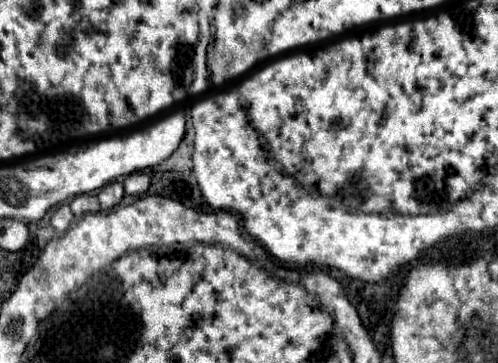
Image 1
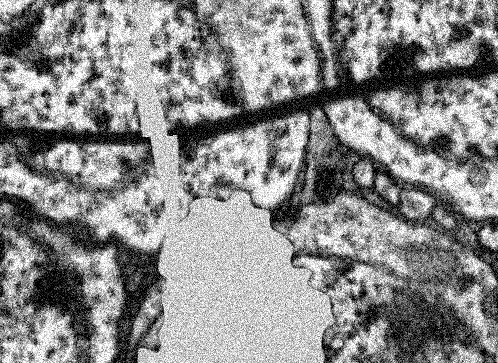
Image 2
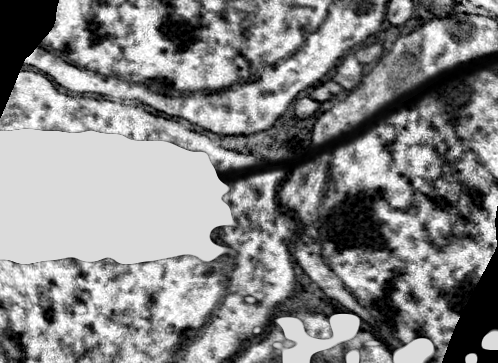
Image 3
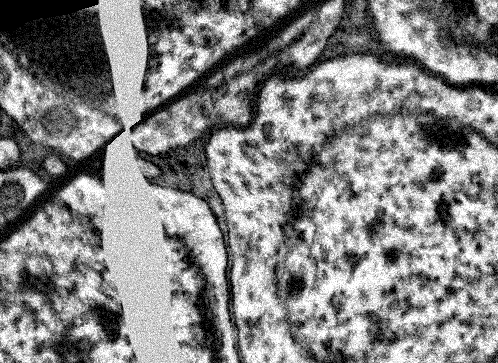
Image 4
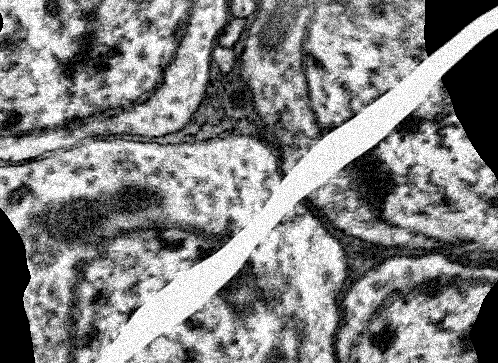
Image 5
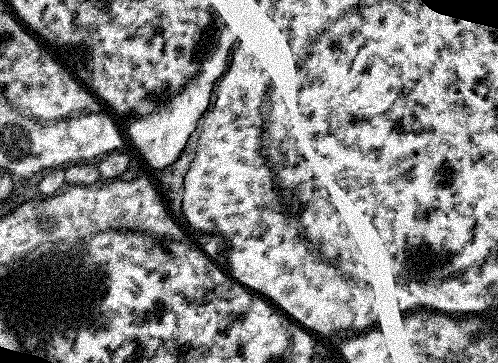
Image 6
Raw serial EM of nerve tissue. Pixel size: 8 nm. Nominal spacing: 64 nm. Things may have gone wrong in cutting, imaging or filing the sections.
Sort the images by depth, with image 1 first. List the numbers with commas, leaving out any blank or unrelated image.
1, 6, 4, 3, 2, 5

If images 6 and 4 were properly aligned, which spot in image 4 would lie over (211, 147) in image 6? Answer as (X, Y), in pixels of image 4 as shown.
(238, 215)

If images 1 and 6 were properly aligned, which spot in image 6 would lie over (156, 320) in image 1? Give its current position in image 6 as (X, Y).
(122, 297)

